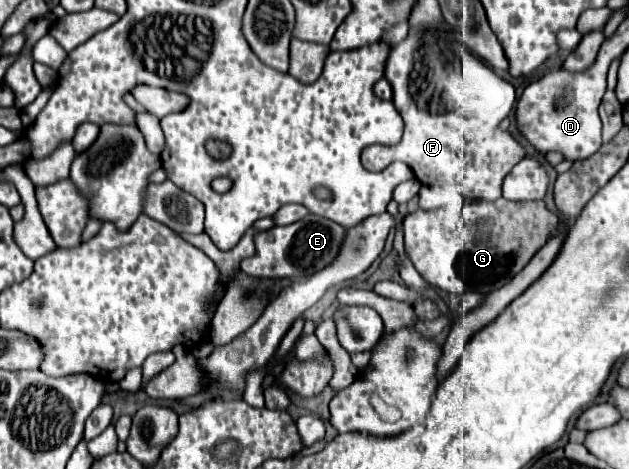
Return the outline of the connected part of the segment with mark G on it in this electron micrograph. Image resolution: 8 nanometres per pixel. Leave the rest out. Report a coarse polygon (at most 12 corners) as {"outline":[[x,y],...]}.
{"outline":[[544,201],[406,215],[408,255],[448,293],[492,291],[556,231]]}

